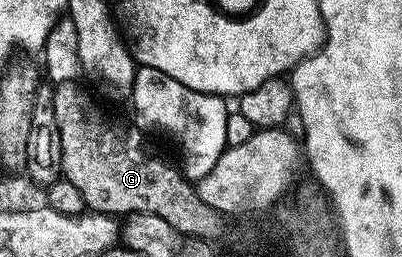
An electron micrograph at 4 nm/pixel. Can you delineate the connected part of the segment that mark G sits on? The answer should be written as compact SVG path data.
M75 81L55 85L52 101L57 131L60 133L61 173L69 179L69 183L73 183L73 187L77 187L77 191L81 191L81 199L88 210L110 215L161 215L165 223L169 223L181 235L187 236L188 233L192 239L198 239L205 232L203 224L195 221L195 197L199 194L198 188L188 181L176 166L174 169L173 166L166 165L161 158L150 157L143 150L144 134L138 128L130 124L114 125L99 110L98 103Z

